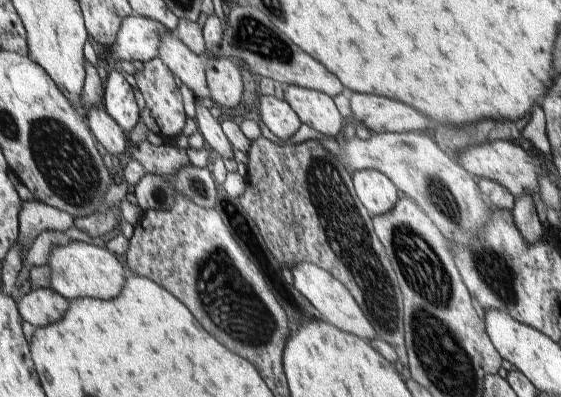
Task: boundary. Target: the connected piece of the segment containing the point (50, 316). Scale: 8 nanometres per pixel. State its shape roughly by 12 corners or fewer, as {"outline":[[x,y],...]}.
{"outline":[[52,289],[24,295],[21,317],[38,328],[62,320],[69,300]]}

